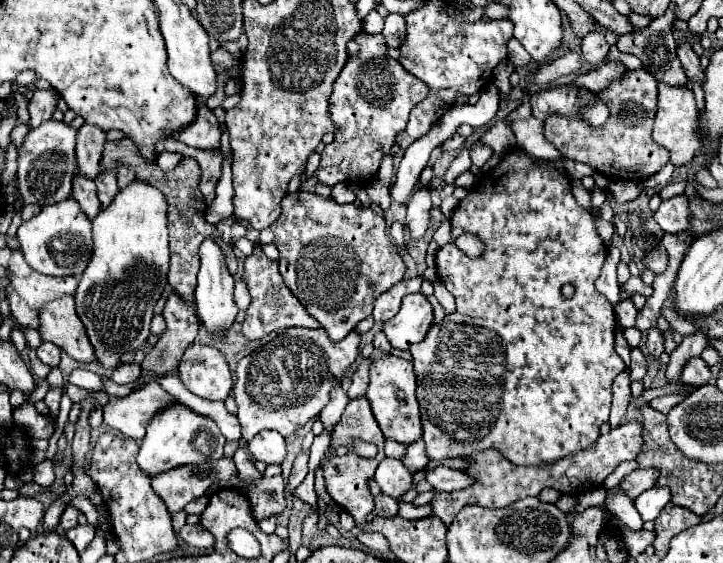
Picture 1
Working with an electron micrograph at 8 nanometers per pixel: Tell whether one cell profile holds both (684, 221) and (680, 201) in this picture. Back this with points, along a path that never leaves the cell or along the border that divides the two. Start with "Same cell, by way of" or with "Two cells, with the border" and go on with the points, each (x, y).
Same cell, by way of (680, 212)

